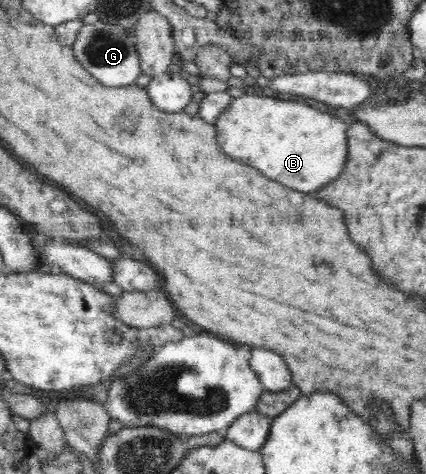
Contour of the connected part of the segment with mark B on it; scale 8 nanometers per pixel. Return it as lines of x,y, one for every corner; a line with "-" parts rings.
235,92
230,105
218,116
214,126
218,145
228,157
256,167
266,177
302,193
313,194
332,183
342,173
347,160
347,124
343,117
328,115
305,102

